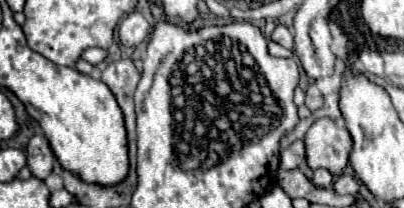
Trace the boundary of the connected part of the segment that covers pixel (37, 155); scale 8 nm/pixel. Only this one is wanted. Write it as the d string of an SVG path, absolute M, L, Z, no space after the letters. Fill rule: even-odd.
M43 134L33 136L31 142L27 144L27 168L31 170L31 174L39 180L45 180L53 170L53 162L55 162L55 156L45 136Z

